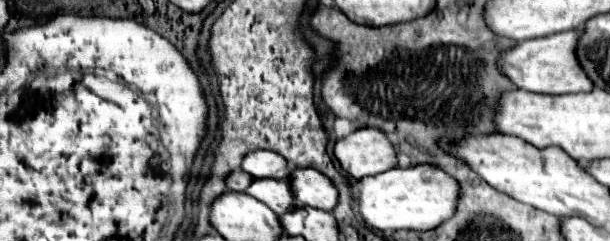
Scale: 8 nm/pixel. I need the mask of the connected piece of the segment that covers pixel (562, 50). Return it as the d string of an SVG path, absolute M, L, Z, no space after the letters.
M564 31L564 33L516 43L500 53L496 65L518 89L532 93L550 93L550 95L580 93L592 89L592 81L588 81L588 77L580 73L580 65L576 65L574 51L576 51L576 33Z

